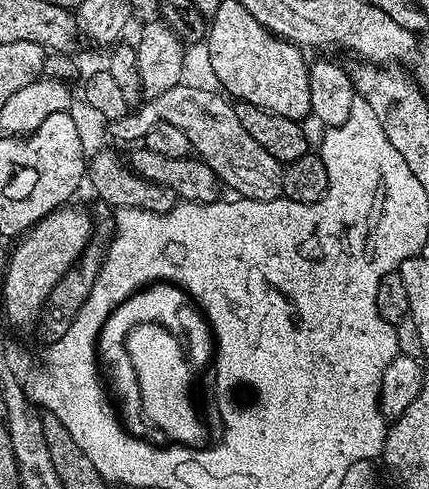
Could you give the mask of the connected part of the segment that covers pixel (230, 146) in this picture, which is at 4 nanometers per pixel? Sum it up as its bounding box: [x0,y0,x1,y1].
[106,82,284,202]

